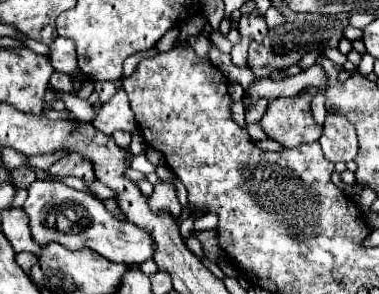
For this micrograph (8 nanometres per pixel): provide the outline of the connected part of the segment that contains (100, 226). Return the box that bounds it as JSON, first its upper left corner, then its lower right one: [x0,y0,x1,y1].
[24,180,152,266]

